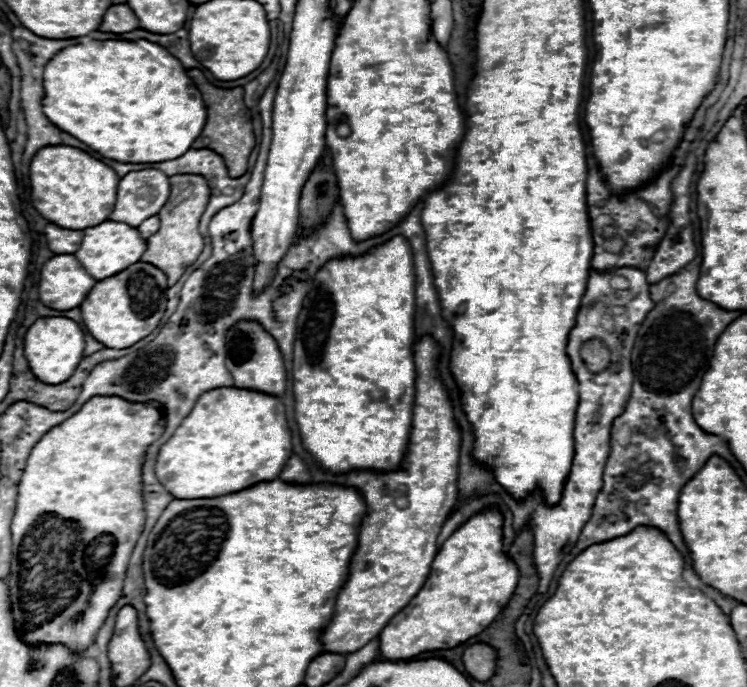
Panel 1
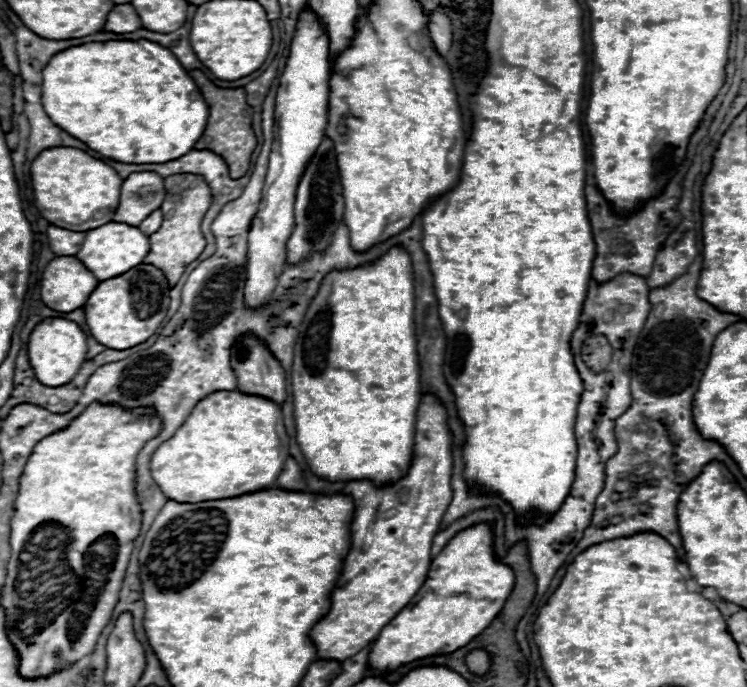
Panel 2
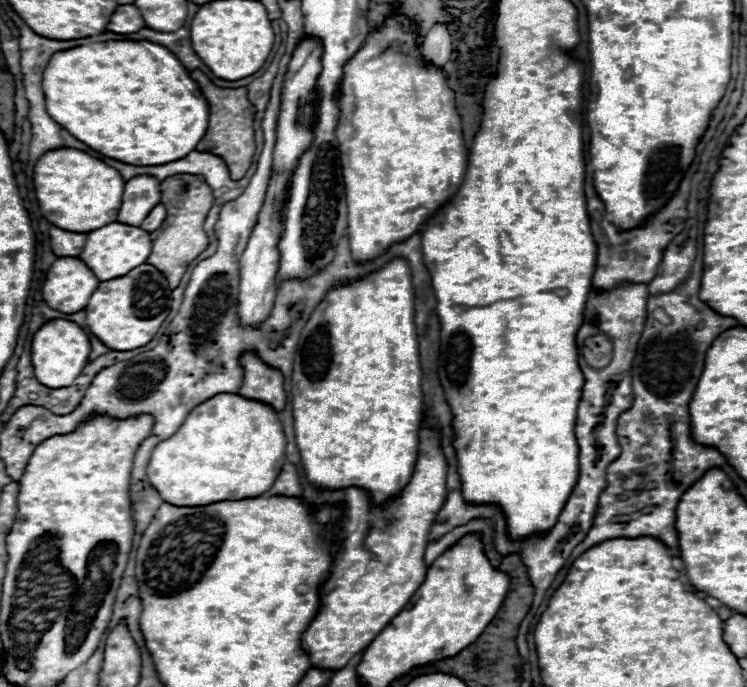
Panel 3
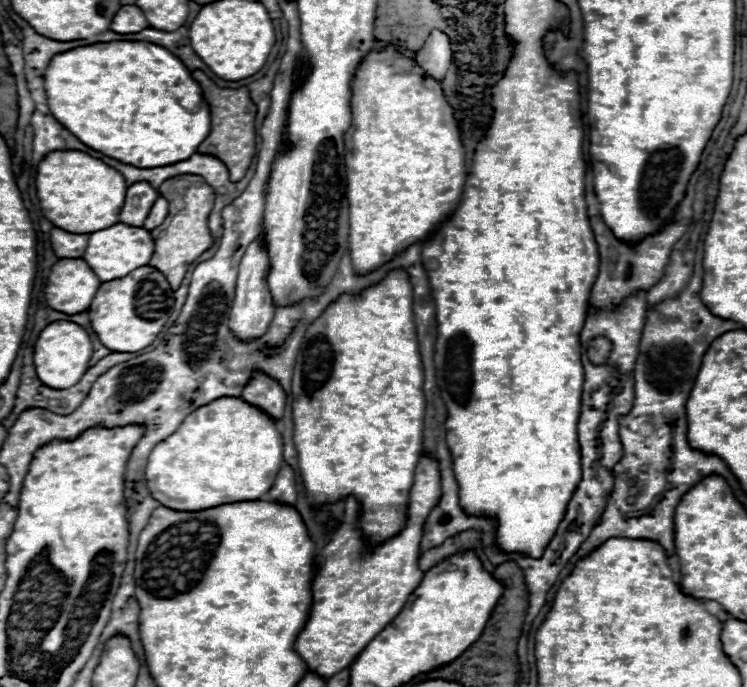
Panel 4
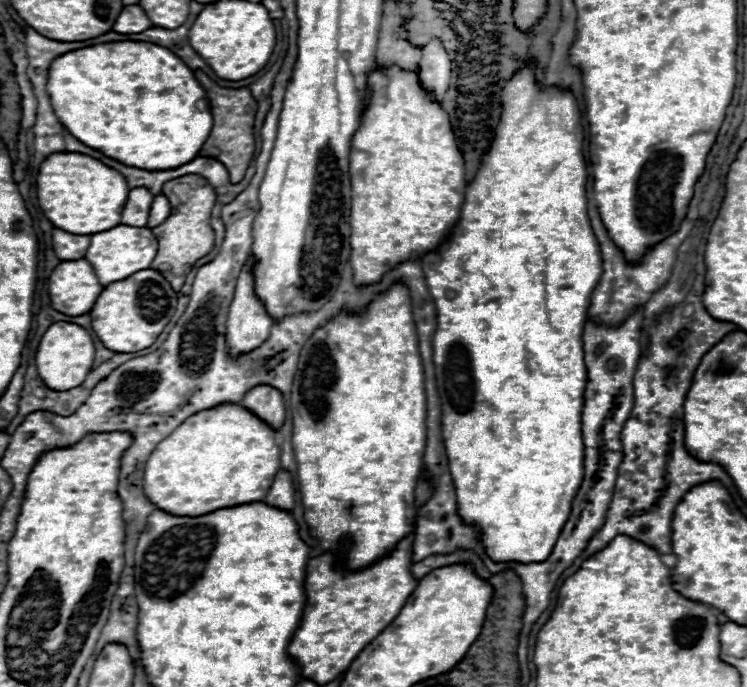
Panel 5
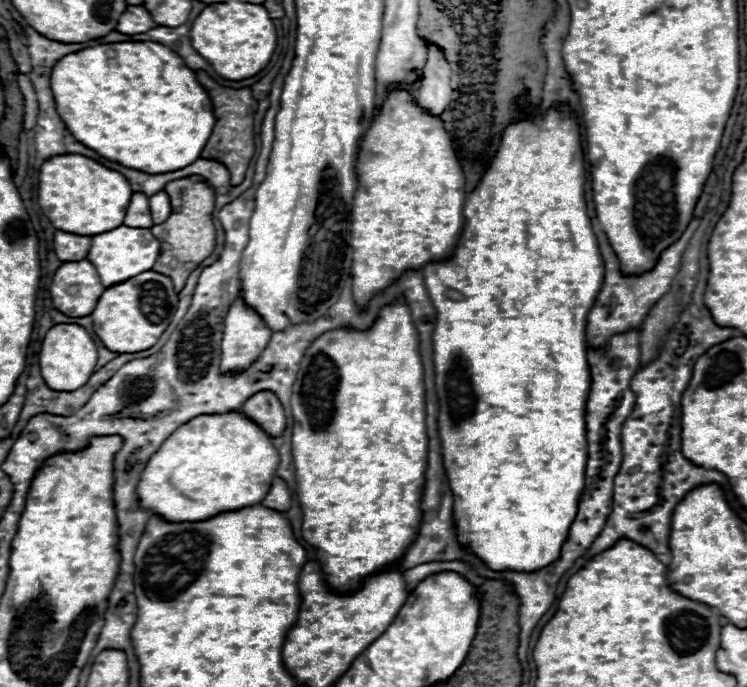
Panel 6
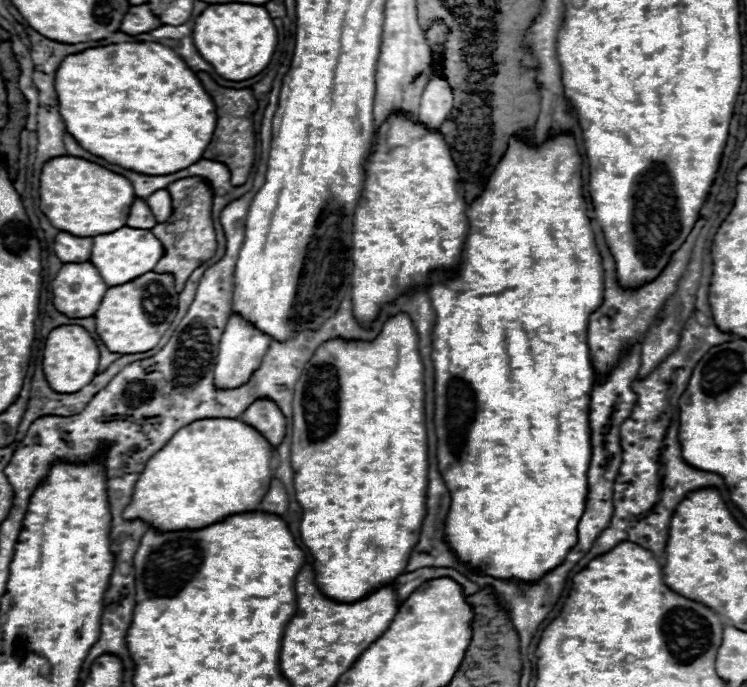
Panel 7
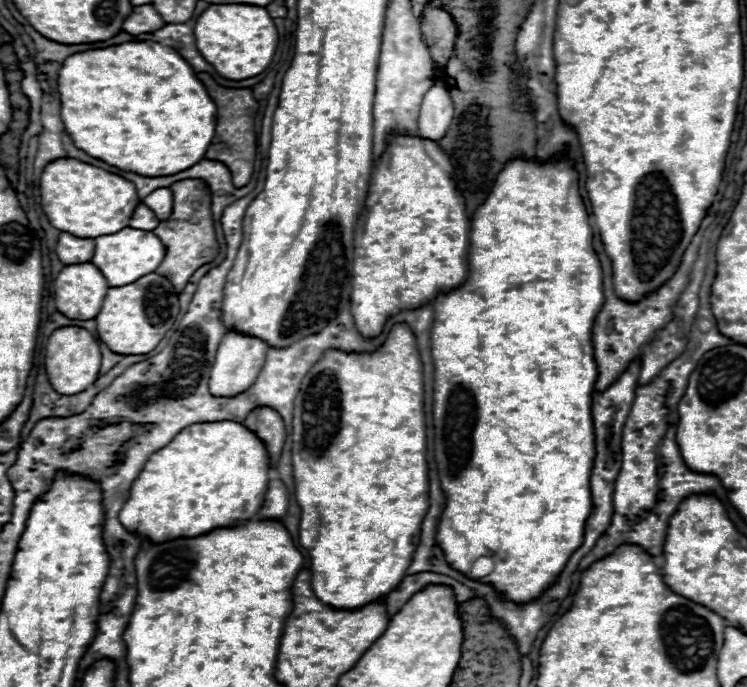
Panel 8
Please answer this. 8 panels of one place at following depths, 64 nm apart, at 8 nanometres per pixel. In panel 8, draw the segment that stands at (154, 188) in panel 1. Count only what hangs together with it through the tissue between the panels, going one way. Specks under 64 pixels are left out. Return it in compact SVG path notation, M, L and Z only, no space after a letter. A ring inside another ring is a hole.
M138 204L138 208L134 210L134 214L130 218L130 226L138 228L138 230L154 230L158 226L158 222L160 220L156 218L156 214L150 208L146 208L144 204Z

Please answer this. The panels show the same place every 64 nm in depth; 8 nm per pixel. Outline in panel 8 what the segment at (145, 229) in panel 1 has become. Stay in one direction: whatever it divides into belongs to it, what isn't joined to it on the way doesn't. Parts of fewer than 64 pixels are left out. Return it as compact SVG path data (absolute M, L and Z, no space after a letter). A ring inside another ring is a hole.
M170 188L154 190L142 200L142 204L146 204L158 216L158 220L166 220L172 214L172 192Z

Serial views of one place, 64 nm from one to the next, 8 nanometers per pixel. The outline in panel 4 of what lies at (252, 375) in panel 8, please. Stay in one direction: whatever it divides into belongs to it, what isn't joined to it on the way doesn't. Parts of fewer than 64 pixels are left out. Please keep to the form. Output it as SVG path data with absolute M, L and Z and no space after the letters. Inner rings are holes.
M258 236L248 248L246 254L238 266L238 280L236 280L236 298L232 304L232 312L230 312L230 330L234 332L234 336L242 342L250 342L250 340L258 340L260 336L264 336L266 328L270 326L272 318L274 318L274 306L272 306L272 296L268 292L266 286L266 274L268 274L268 256L266 250L260 248L260 238Z

